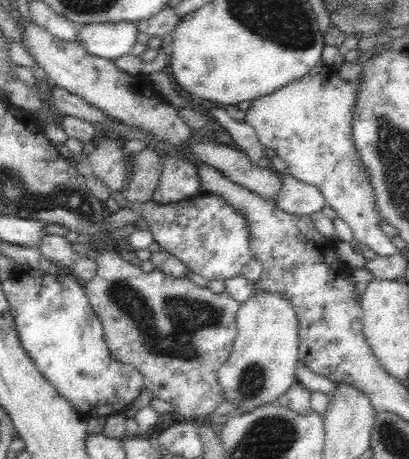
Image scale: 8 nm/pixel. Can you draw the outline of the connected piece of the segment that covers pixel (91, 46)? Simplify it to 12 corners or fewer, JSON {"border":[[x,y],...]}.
{"border":[[133,22],[85,24],[77,40],[90,54],[115,59],[132,52]]}

